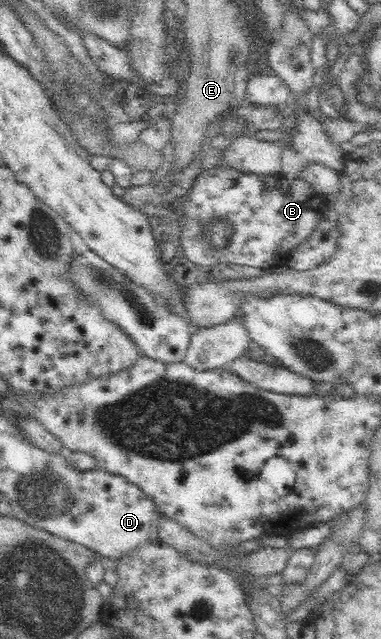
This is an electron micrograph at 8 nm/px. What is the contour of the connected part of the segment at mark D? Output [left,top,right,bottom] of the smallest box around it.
[17,450,163,565]

